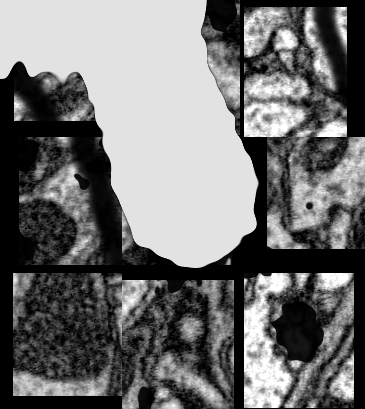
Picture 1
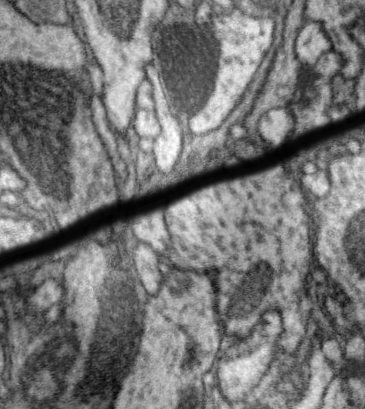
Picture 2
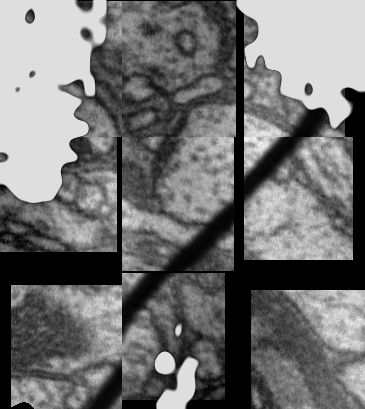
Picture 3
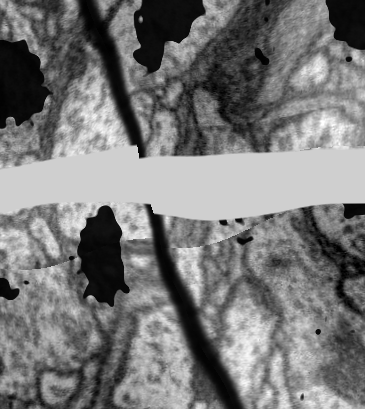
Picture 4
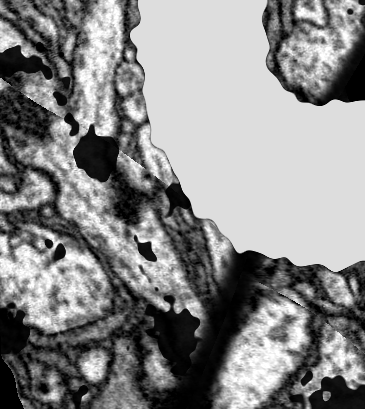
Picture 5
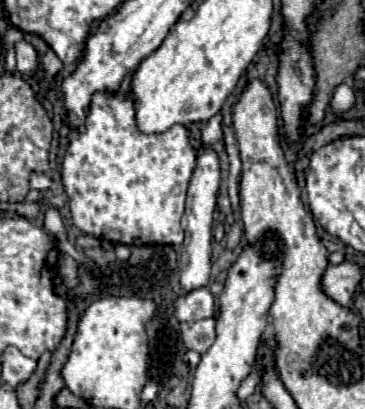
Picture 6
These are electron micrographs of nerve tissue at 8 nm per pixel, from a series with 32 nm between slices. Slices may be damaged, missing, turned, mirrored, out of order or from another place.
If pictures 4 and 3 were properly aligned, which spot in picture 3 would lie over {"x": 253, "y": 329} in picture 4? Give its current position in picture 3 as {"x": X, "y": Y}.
{"x": 79, "y": 236}

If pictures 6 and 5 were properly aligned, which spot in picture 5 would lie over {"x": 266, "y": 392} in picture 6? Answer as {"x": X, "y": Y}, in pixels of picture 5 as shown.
{"x": 52, "y": 39}

